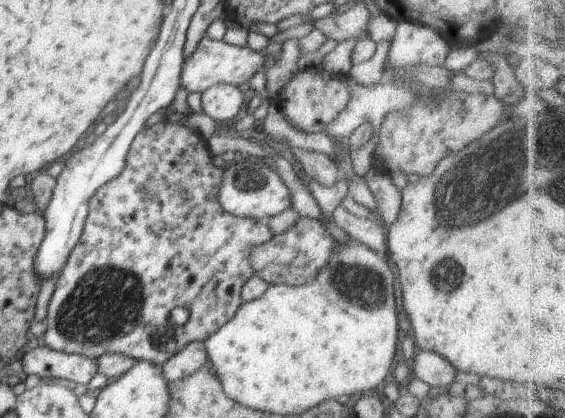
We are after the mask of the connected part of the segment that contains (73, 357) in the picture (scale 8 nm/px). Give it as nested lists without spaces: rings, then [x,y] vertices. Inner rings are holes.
[[[45,346],[27,352],[21,358],[22,376],[35,374],[41,380],[68,380],[73,385],[86,384],[98,374],[98,362],[76,353],[55,351]]]

